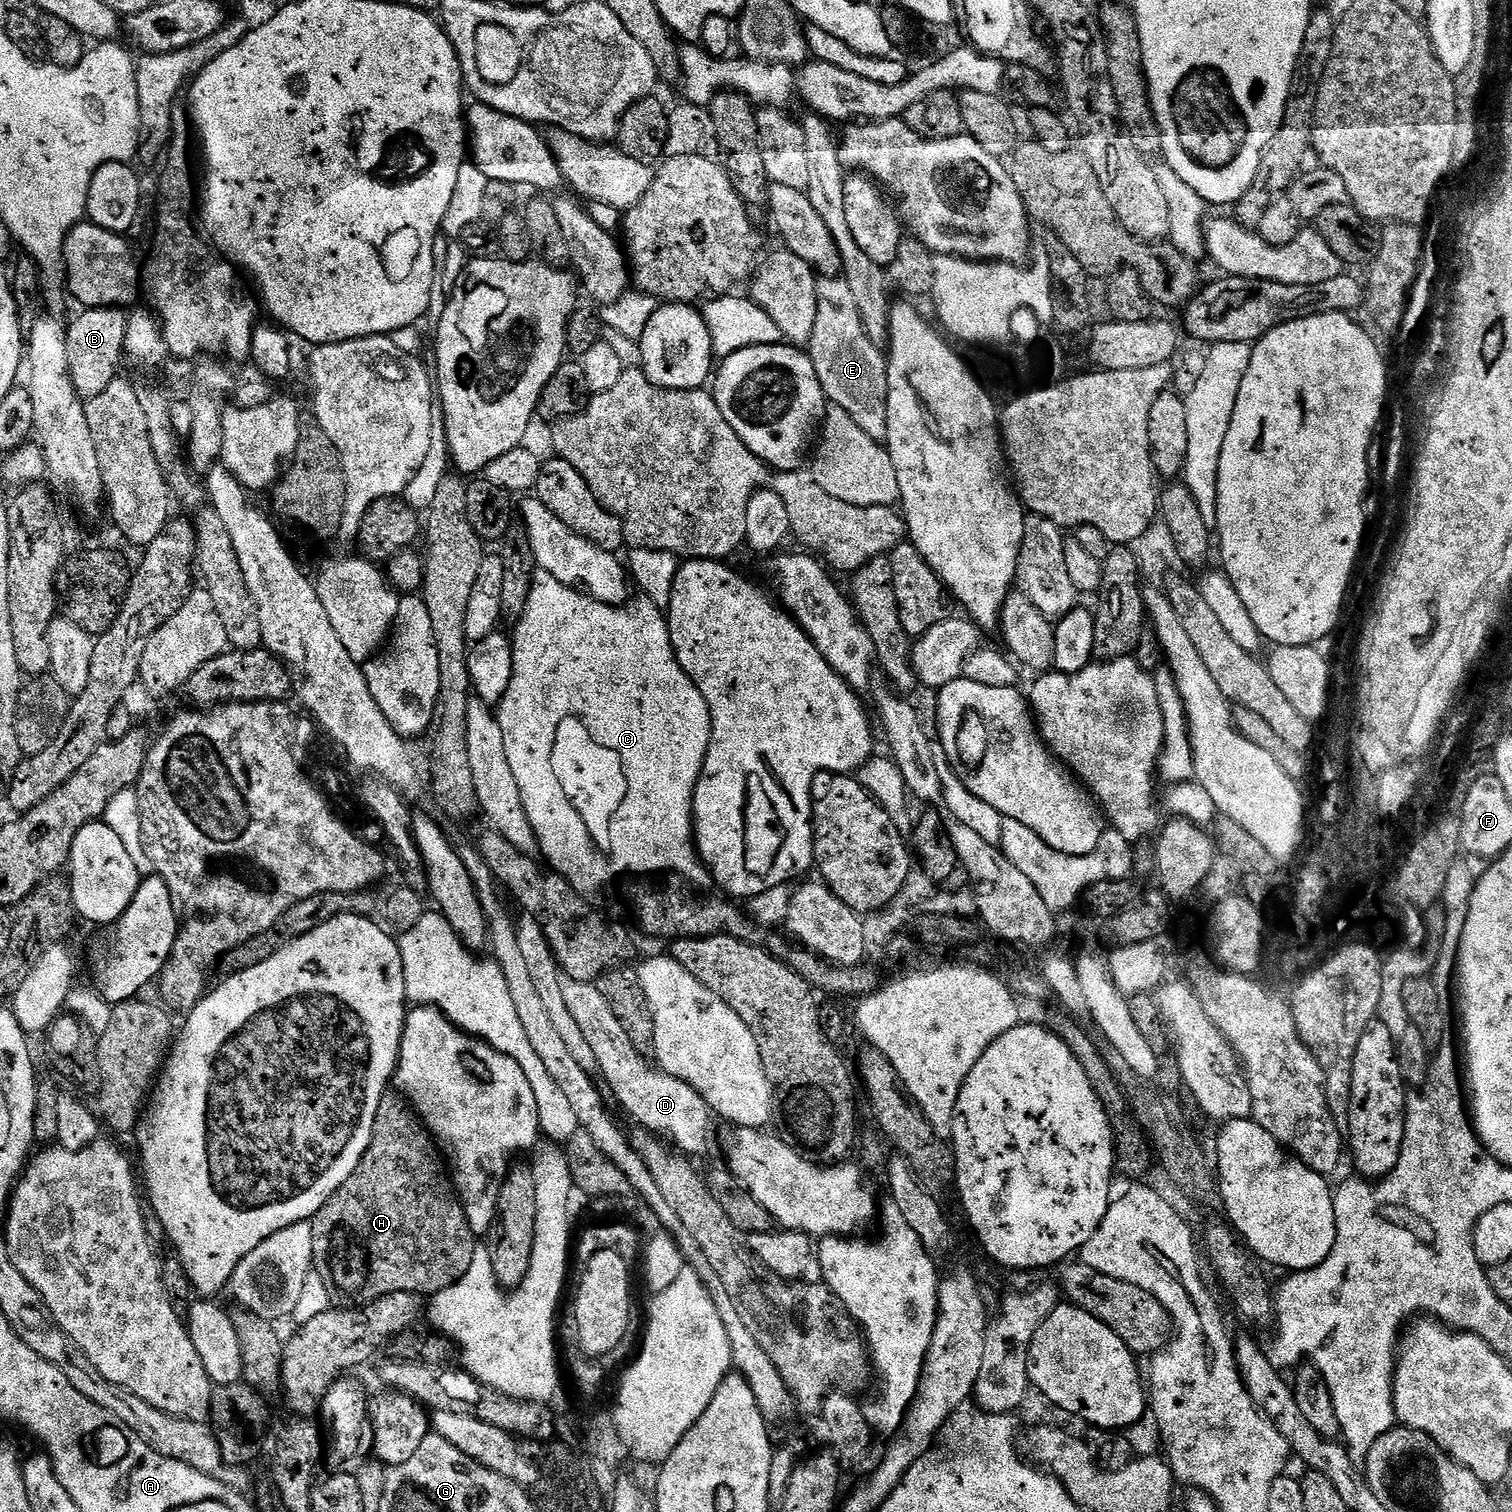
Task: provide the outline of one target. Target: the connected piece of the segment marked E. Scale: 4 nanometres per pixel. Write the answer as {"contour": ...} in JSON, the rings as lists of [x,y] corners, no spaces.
{"contour":[[[832,278],[819,285],[820,309],[816,335],[810,355],[825,397],[835,407],[846,410],[870,438],[884,442],[888,438],[888,362],[885,353],[866,334],[858,314],[858,302],[846,282]]]}

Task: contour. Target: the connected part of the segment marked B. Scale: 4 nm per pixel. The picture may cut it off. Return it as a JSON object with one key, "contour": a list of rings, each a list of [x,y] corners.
{"contour":[[[104,307],[104,308],[89,308],[87,310],[81,311],[81,316],[73,322],[72,325],[67,325],[66,328],[66,339],[68,341],[68,373],[70,378],[74,382],[74,390],[80,396],[80,399],[87,402],[95,398],[96,395],[102,394],[104,390],[118,377],[118,373],[121,371],[120,359],[126,356],[126,351],[124,349],[124,343],[126,342],[126,330],[128,329],[128,316],[126,315],[125,309],[123,307]]]}

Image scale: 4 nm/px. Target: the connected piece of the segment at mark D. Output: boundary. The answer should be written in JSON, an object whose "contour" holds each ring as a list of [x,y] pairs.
{"contour":[[[561,975],[560,981],[566,1006],[582,1029],[586,1042],[590,1042],[599,1075],[604,1075],[613,1098],[641,1124],[637,1124],[641,1129],[665,1141],[673,1140],[677,1144],[675,1147],[689,1157],[706,1155],[712,1148],[716,1132],[712,1129],[714,1113],[699,1088],[672,1076],[663,1067],[655,1068],[648,1061],[649,1057],[638,1051],[634,1042],[630,1042],[626,1030],[622,1030],[622,1022],[614,1018],[610,1002],[606,1002],[595,982],[578,982],[578,978],[566,975]]]}

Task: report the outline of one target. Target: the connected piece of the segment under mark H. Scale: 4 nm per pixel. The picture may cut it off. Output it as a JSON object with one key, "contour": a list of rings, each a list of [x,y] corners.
{"contour":[[[396,1098],[391,1104],[390,1101],[381,1099],[376,1106],[376,1121],[372,1127],[372,1141],[366,1150],[366,1154],[358,1162],[358,1166],[354,1170],[354,1174],[350,1178],[346,1178],[346,1182],[342,1182],[342,1186],[337,1192],[320,1208],[320,1211],[312,1217],[310,1223],[318,1224],[318,1234],[322,1236],[312,1236],[314,1238],[314,1254],[313,1261],[318,1258],[344,1258],[344,1244],[352,1242],[350,1248],[350,1264],[332,1264],[334,1268],[334,1278],[330,1282],[338,1282],[335,1289],[337,1293],[346,1294],[352,1302],[365,1304],[374,1299],[382,1298],[383,1295],[393,1294],[399,1291],[416,1292],[423,1298],[431,1298],[437,1292],[446,1290],[454,1282],[458,1282],[462,1278],[462,1274],[466,1274],[466,1270],[470,1270],[470,1262],[474,1262],[474,1254],[478,1247],[478,1237],[470,1230],[470,1222],[466,1222],[466,1214],[462,1210],[460,1201],[452,1187],[452,1181],[449,1173],[446,1171],[445,1165],[442,1163],[441,1153],[438,1151],[437,1145],[434,1143],[429,1131],[420,1123],[415,1112],[403,1099]]]}

